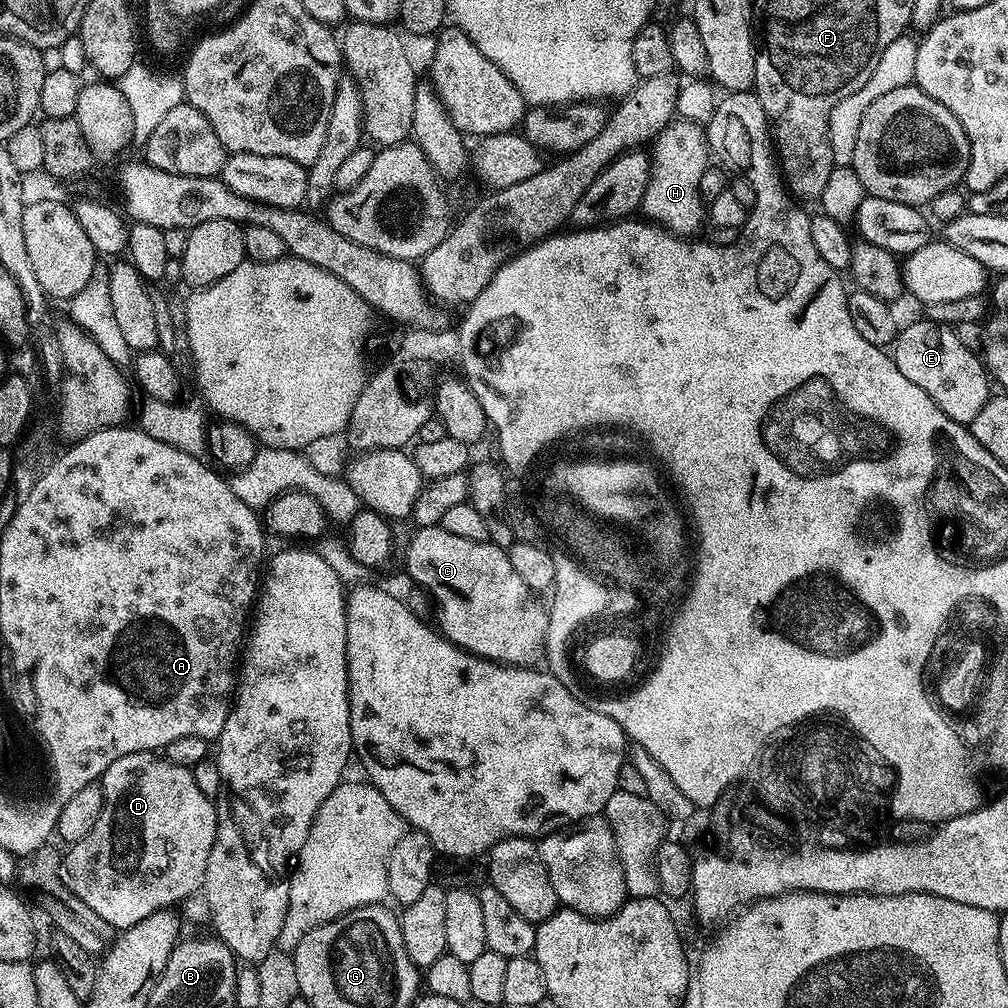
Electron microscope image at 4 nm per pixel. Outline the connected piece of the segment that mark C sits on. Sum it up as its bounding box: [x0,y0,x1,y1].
[404,524,547,666]

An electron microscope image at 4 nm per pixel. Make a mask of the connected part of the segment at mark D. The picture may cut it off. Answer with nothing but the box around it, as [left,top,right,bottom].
[60,752,216,930]

